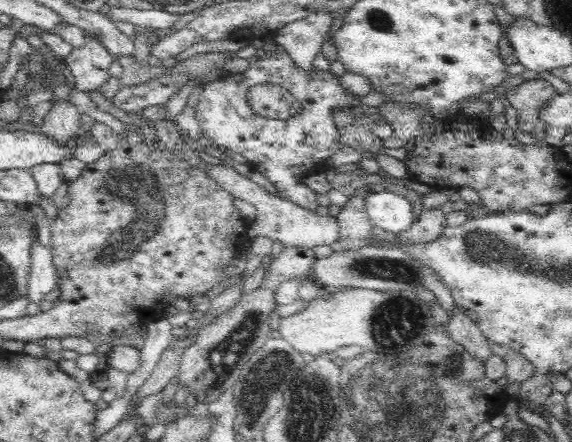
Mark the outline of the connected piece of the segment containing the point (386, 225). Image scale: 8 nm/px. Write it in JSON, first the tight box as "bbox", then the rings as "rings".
{"bbox":[362,190,413,235],"rings":[[[388,190],[369,192],[362,198],[371,224],[395,235],[413,222],[412,205],[407,199]]]}

